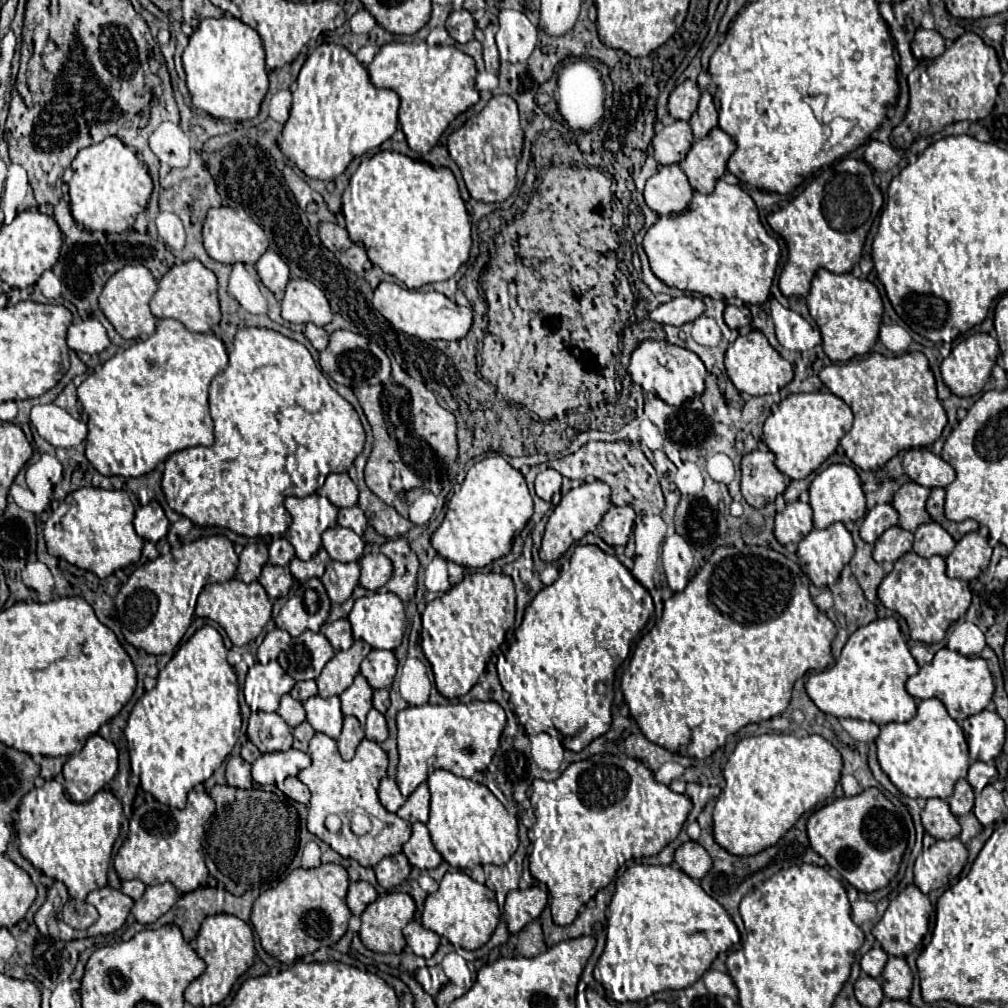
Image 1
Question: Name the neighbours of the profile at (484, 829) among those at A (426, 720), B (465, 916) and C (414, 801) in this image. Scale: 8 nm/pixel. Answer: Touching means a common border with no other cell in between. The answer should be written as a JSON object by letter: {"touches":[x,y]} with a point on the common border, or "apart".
{"A":{"touches":[450,773]},"B":{"touches":[460,870]},"C":{"touches":[429,801]}}

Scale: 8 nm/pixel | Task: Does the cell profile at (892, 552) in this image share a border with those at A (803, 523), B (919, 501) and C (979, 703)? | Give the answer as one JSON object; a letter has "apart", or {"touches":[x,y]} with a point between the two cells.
{"A":"apart","B":{"touches":[905,529]},"C":"apart"}

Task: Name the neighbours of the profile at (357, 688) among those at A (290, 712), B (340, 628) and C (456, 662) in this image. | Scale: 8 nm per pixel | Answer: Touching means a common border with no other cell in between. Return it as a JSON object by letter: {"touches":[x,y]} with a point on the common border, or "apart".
{"A":"apart","B":"apart","C":"apart"}

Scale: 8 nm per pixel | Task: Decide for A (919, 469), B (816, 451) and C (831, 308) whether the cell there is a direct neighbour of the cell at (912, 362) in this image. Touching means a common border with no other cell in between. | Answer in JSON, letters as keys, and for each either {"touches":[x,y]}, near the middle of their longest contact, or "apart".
{"A":{"touches":[916,447]},"B":{"touches":[842,400]},"C":{"touches":[849,359]}}

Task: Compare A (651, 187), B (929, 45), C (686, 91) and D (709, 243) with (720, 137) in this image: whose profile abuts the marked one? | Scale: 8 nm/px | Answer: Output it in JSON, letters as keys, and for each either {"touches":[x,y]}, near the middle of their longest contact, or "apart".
{"A":{"touches":[686,176]},"B":"apart","C":"apart","D":{"touches":[711,191]}}

